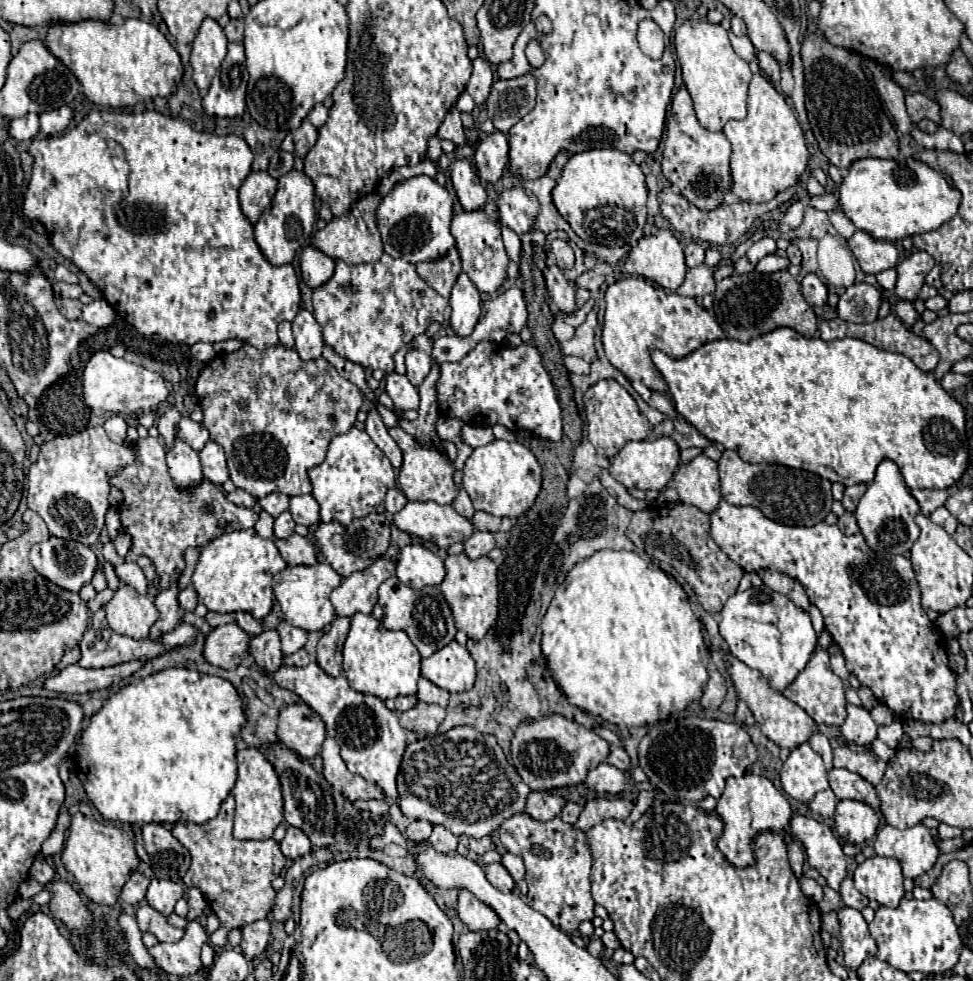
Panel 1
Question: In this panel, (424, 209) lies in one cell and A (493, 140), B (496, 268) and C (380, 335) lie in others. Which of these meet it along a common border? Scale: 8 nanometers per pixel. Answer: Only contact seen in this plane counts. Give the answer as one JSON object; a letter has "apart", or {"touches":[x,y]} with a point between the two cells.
{"A":"apart","B":{"touches":[450,231]},"C":{"touches":[399,258]}}

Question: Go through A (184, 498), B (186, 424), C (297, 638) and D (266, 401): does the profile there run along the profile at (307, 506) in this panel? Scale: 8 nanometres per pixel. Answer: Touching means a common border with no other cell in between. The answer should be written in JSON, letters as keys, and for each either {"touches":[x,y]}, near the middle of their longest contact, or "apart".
{"A":"apart","B":"apart","C":"apart","D":{"touches":[300,494]}}

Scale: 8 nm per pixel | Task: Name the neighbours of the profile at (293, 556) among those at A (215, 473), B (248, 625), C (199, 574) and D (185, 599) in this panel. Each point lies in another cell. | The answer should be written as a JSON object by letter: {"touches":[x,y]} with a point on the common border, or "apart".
{"A":"apart","B":"apart","C":{"touches":[279,552]},"D":"apart"}

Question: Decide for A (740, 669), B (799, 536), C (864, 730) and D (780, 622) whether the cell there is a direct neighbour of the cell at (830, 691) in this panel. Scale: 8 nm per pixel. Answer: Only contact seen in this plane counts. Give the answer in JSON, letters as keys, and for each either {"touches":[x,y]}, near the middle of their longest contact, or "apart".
{"A":{"touches":[800,707]},"B":{"touches":[829,635]},"C":{"touches":[846,715]},"D":{"touches":[799,672]}}

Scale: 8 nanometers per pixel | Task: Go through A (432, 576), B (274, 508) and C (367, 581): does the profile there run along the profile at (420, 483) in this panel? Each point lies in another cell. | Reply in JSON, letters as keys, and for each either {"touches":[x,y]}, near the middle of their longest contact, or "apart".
{"A":"apart","B":"apart","C":"apart"}

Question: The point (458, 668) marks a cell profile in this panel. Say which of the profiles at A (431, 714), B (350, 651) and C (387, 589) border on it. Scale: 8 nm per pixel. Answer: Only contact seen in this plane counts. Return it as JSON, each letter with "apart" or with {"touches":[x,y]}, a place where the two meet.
{"A":"apart","B":{"touches":[420,667]},"C":{"touches":[438,649]}}

